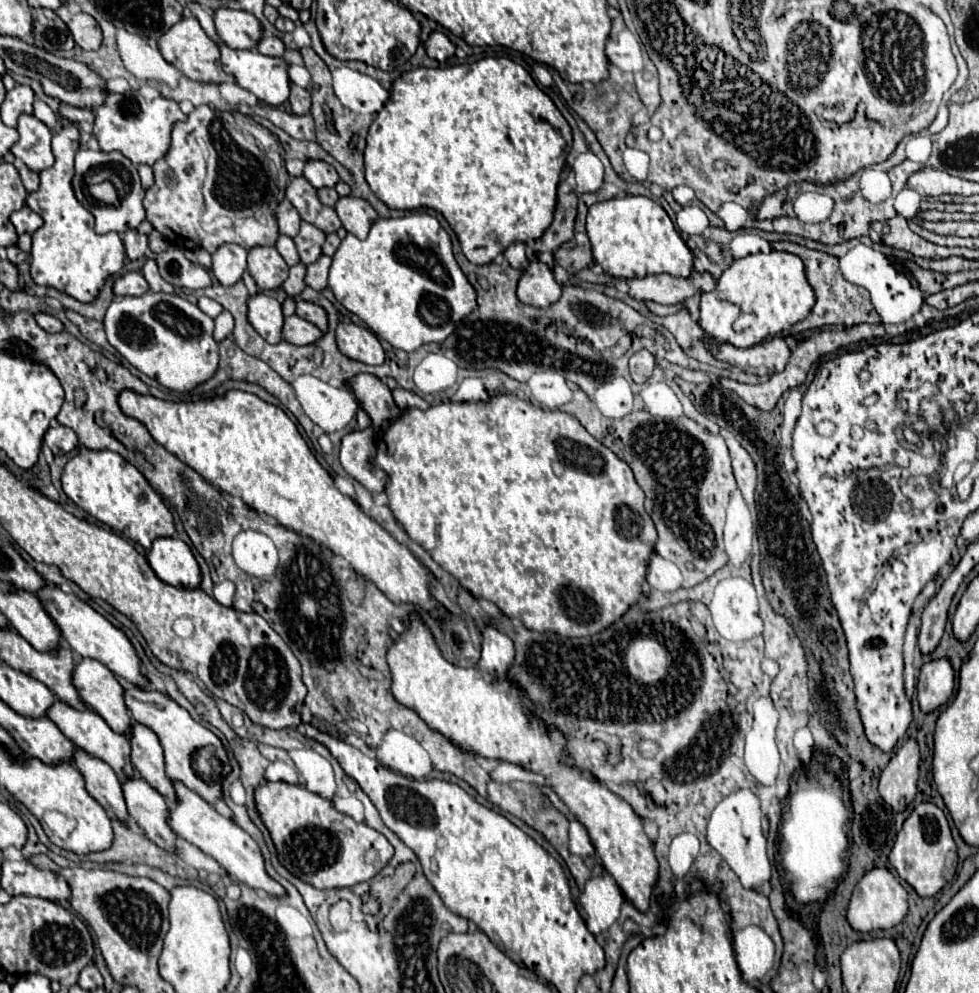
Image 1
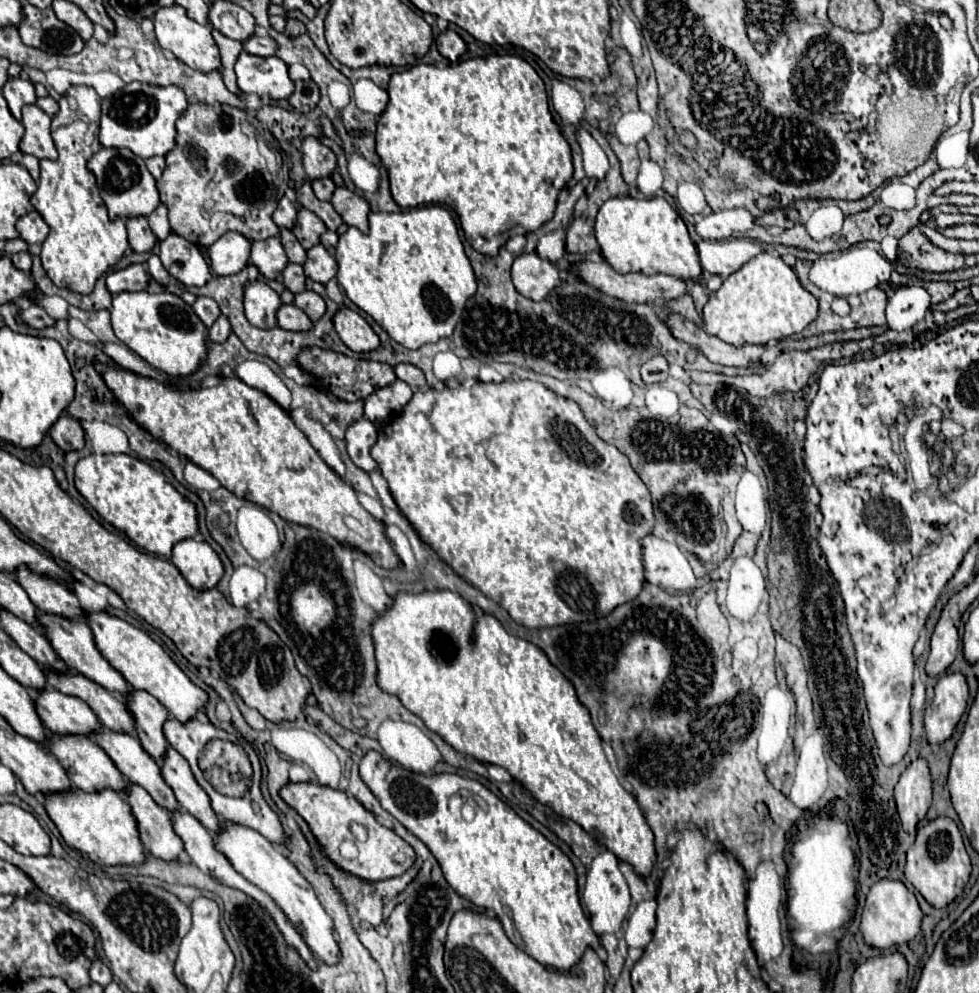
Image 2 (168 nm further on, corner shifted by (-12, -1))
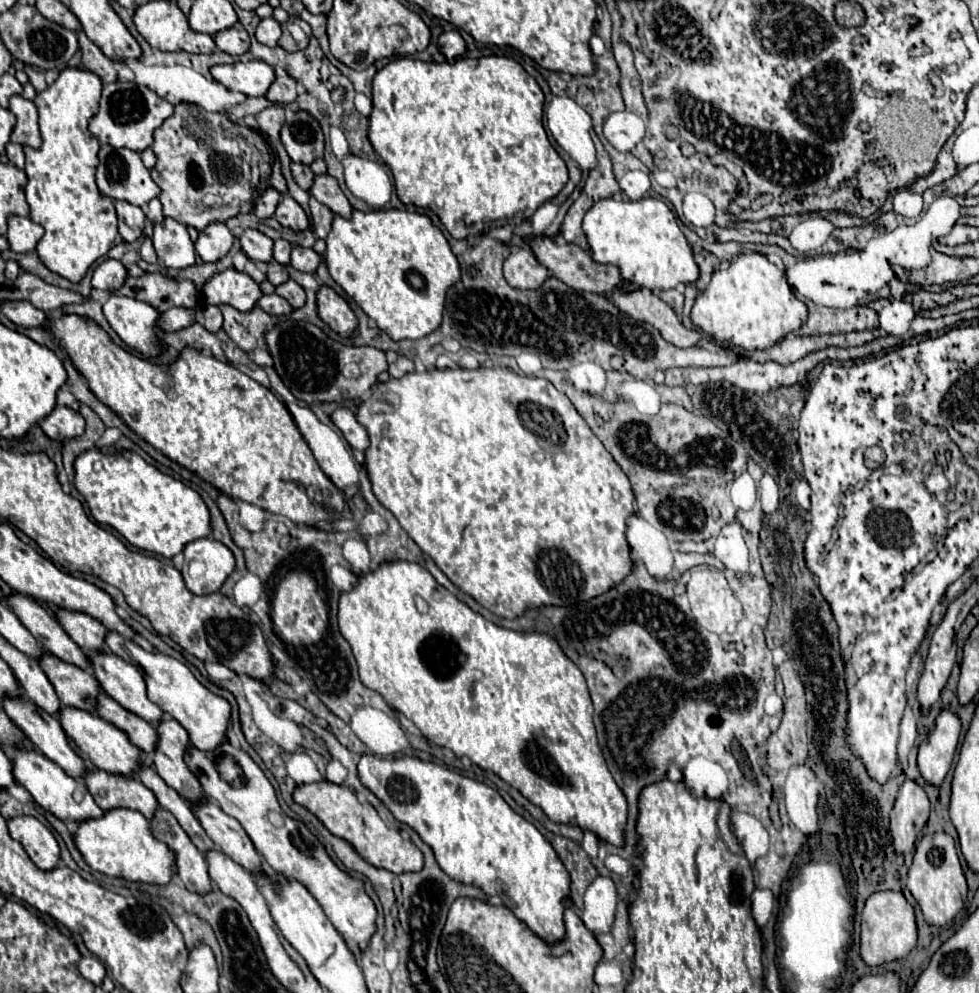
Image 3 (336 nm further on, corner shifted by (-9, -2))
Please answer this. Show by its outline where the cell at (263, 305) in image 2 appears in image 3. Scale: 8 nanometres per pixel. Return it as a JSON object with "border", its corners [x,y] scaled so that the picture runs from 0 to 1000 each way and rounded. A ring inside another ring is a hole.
{"border":[[[232,271],[228,275],[218,277],[207,289],[209,305],[226,307],[232,305],[248,315],[254,315],[263,309],[269,293],[265,285],[258,283],[252,275],[244,275],[240,271]]]}

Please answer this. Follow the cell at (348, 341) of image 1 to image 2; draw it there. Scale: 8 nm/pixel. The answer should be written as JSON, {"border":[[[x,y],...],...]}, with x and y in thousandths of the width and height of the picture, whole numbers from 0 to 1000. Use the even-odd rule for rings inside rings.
{"border":[[[353,308],[341,316],[341,330],[347,342],[362,354],[380,354],[388,348],[388,342],[378,326],[366,314]]]}

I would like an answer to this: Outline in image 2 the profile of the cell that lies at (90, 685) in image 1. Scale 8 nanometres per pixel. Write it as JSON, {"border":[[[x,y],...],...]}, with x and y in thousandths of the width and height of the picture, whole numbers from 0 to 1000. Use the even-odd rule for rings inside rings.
{"border":[[[135,695],[135,699],[129,705],[131,715],[139,723],[139,739],[143,743],[143,749],[159,767],[165,765],[172,753],[165,729],[174,723],[174,717],[170,717],[170,711],[147,695]]]}

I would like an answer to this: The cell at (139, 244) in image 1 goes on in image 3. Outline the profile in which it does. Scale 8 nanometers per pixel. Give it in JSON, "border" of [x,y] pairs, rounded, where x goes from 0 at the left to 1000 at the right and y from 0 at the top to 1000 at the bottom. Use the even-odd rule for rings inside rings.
{"border":[[[120,202],[117,210],[120,210],[120,221],[122,221],[122,237],[126,239],[126,243],[136,245],[144,241],[148,225],[150,225],[146,210],[130,202]]]}

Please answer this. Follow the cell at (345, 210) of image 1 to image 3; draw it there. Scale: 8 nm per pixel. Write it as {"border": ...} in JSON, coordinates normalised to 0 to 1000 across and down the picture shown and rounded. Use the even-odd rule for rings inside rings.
{"border":[[[324,176],[322,186],[316,192],[324,202],[334,206],[342,217],[348,217],[350,221],[359,221],[361,208],[356,206],[354,198],[346,190],[346,184],[338,176]]]}

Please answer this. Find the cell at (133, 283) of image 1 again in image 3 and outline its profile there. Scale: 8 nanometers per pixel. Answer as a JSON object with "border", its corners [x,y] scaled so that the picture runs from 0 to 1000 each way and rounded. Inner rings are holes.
{"border":[[[107,261],[95,275],[95,289],[105,293],[120,293],[130,283],[130,269],[120,261]]]}

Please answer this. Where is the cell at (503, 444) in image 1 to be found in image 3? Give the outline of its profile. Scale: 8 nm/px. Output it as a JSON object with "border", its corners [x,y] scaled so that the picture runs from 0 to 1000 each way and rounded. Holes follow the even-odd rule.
{"border":[[[489,370],[485,374],[479,374],[479,372],[455,372],[455,374],[448,374],[448,372],[442,372],[442,374],[434,374],[434,376],[416,376],[414,380],[410,382],[399,382],[395,386],[385,386],[379,402],[371,404],[365,412],[365,422],[367,426],[375,432],[375,438],[377,438],[377,452],[373,454],[373,472],[377,476],[377,482],[381,486],[381,496],[385,498],[385,503],[389,505],[391,511],[395,511],[403,521],[406,525],[410,527],[410,531],[418,537],[418,541],[448,569],[448,573],[467,589],[471,591],[475,597],[479,597],[485,605],[489,605],[493,611],[497,611],[502,617],[510,619],[510,621],[516,621],[516,623],[526,623],[526,621],[532,621],[536,615],[540,613],[553,613],[555,609],[567,609],[567,611],[581,611],[585,607],[598,607],[598,605],[604,605],[616,597],[620,597],[622,593],[626,593],[628,589],[632,589],[642,577],[645,577],[645,571],[647,571],[647,565],[645,565],[645,553],[642,553],[642,547],[640,547],[640,541],[638,541],[638,535],[640,535],[640,523],[649,517],[649,498],[647,498],[647,492],[645,492],[645,486],[640,482],[640,478],[636,476],[636,472],[630,468],[630,464],[626,462],[626,458],[616,450],[616,446],[608,440],[608,436],[602,432],[602,428],[596,424],[596,420],[589,416],[589,412],[585,410],[585,406],[579,402],[579,398],[571,396],[563,384],[559,382],[553,382],[553,380],[538,380],[538,378],[528,378],[524,374],[520,374],[518,370],[510,370],[510,372],[497,372],[497,370]]]}

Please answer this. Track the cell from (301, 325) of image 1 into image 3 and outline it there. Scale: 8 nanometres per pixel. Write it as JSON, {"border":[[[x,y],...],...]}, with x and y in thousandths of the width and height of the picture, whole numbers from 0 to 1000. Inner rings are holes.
{"border":[[[269,297],[267,303],[265,303],[265,309],[271,313],[271,315],[277,315],[281,319],[295,319],[299,315],[299,309],[285,297]]]}

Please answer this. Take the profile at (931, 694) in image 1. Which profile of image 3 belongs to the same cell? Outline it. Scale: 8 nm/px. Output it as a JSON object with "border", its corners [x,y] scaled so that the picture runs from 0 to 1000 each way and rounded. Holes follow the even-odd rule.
{"border":[[[961,714],[955,724],[955,732],[947,738],[939,752],[939,776],[945,787],[959,791],[971,774],[973,760],[980,748],[982,724],[971,714]]]}

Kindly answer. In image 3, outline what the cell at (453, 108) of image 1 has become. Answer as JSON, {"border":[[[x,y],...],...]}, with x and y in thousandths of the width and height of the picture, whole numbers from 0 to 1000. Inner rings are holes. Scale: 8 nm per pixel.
{"border":[[[508,55],[485,59],[473,57],[463,63],[434,62],[412,57],[393,65],[389,72],[385,72],[381,80],[381,112],[377,116],[377,142],[383,154],[387,156],[387,160],[393,166],[397,166],[403,180],[403,192],[408,202],[414,206],[430,208],[430,210],[440,210],[442,215],[448,217],[450,225],[457,229],[461,239],[477,241],[481,237],[491,237],[493,233],[506,231],[516,225],[528,227],[528,223],[532,225],[540,221],[557,202],[565,200],[579,184],[579,166],[561,144],[553,120],[555,120],[555,92],[549,86],[549,82],[522,57],[508,57]]]}

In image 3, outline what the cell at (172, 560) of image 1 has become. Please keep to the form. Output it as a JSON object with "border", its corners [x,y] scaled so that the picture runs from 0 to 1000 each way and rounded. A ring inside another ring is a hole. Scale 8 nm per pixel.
{"border":[[[207,541],[191,547],[187,559],[189,559],[189,569],[185,577],[189,589],[199,599],[211,599],[224,595],[228,585],[240,573],[238,557],[218,541]],[[191,569],[194,581],[191,579]]]}

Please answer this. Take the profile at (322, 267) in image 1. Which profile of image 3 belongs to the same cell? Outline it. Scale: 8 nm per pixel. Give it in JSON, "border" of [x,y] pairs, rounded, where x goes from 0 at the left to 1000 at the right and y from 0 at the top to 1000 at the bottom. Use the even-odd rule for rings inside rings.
{"border":[[[301,247],[299,249],[299,255],[297,255],[297,269],[301,269],[303,273],[309,273],[309,275],[322,275],[324,269],[328,265],[328,259],[320,253],[320,251],[312,251],[307,247]]]}

